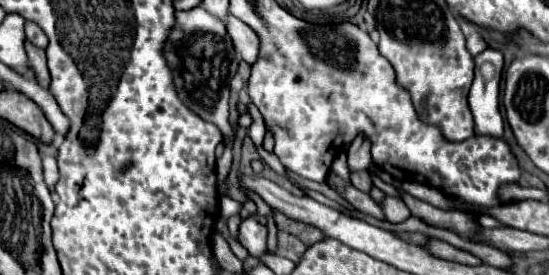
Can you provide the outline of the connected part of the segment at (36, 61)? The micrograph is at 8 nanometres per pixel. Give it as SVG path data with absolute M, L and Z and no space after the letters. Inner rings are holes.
M26 40L24 46L26 46L26 54L28 54L28 60L30 60L30 66L36 72L36 80L38 82L50 82L50 74L48 74L48 66L46 66L46 52L42 48L34 46L28 40Z

